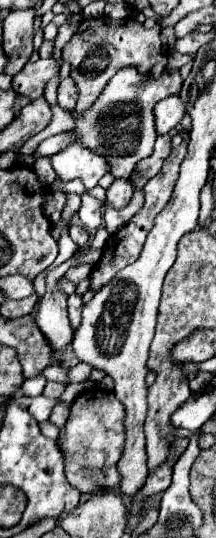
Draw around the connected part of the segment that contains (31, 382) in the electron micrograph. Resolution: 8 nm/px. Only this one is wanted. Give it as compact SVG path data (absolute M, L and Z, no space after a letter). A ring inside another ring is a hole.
M39 374L39 376L35 376L35 378L29 378L29 380L25 380L23 382L23 394L25 396L29 396L29 398L35 398L35 396L39 396L41 392L43 392L43 386L45 386L45 378Z

